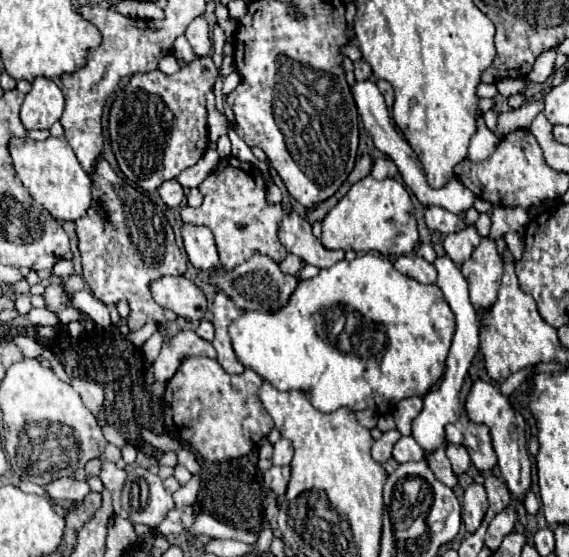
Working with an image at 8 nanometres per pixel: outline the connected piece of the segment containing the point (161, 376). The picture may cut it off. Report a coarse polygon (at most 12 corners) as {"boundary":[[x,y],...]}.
{"boundary":[[186,330],[172,336],[154,362],[166,384],[184,356],[216,358],[210,342]]}

